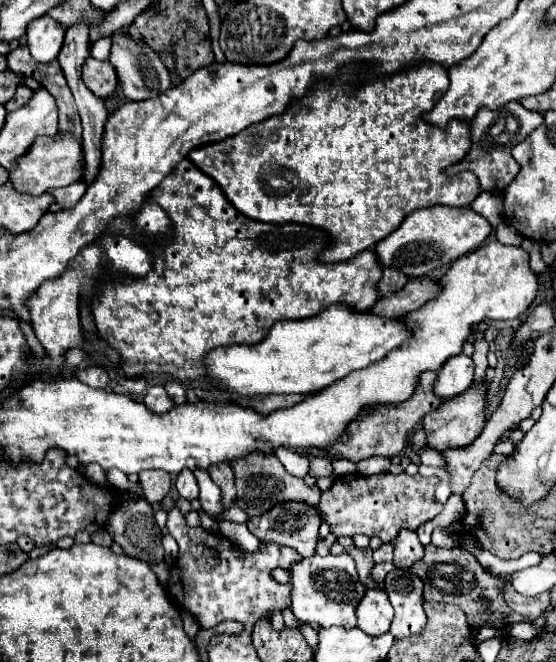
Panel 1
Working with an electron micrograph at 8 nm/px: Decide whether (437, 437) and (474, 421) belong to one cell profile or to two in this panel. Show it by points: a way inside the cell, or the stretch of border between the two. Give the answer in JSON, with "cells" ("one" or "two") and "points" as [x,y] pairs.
{"cells":"one","points":[[457,432]]}

